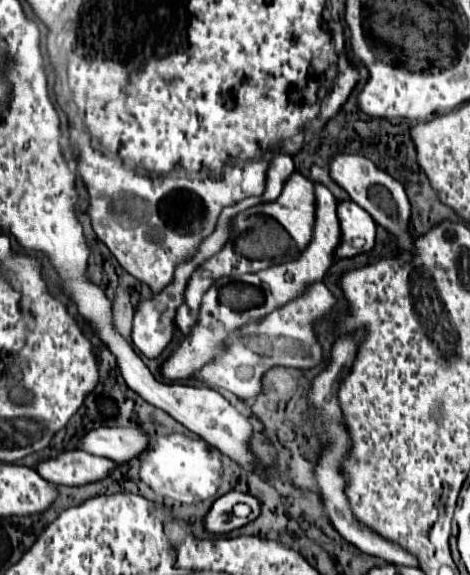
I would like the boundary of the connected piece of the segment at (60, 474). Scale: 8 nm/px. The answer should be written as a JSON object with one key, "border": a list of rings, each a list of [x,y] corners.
{"border":[[[82,450],[60,452],[54,458],[42,460],[34,466],[34,470],[52,484],[66,484],[66,486],[82,486],[88,482],[102,480],[116,462],[86,454]]]}

